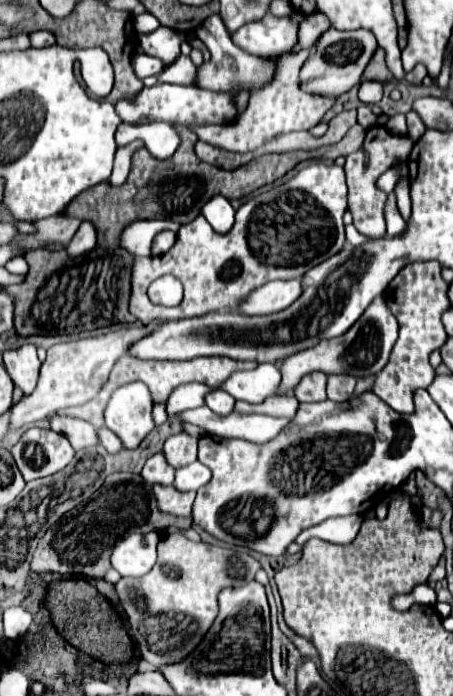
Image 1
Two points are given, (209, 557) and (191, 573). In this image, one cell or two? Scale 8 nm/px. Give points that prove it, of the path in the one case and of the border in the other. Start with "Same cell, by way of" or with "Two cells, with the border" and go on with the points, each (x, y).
Same cell, by way of (196, 560)

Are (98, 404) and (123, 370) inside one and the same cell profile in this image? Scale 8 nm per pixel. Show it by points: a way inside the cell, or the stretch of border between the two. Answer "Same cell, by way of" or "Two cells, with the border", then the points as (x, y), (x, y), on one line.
Same cell, by way of (111, 386)

